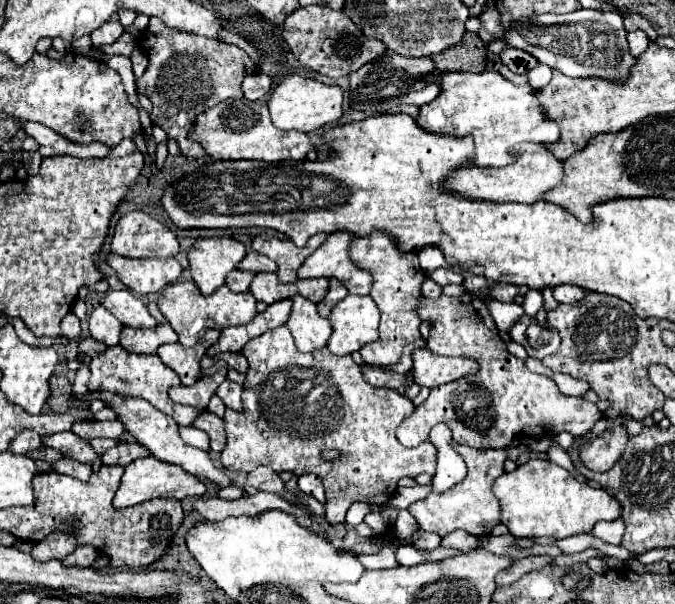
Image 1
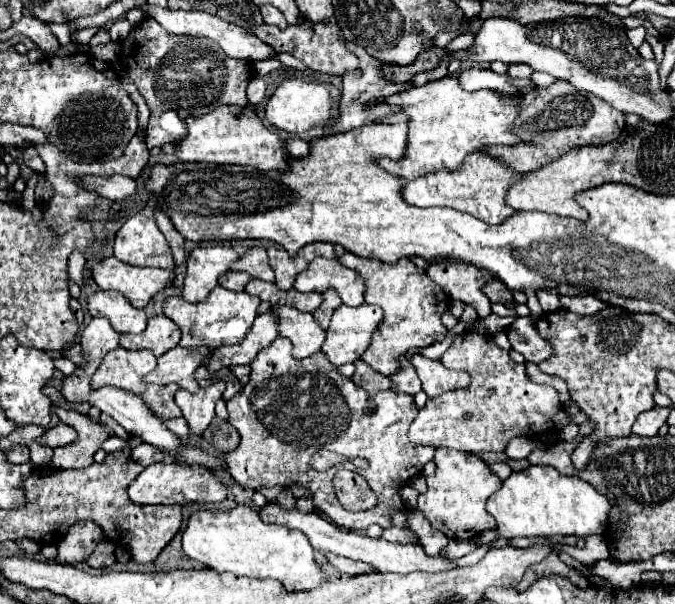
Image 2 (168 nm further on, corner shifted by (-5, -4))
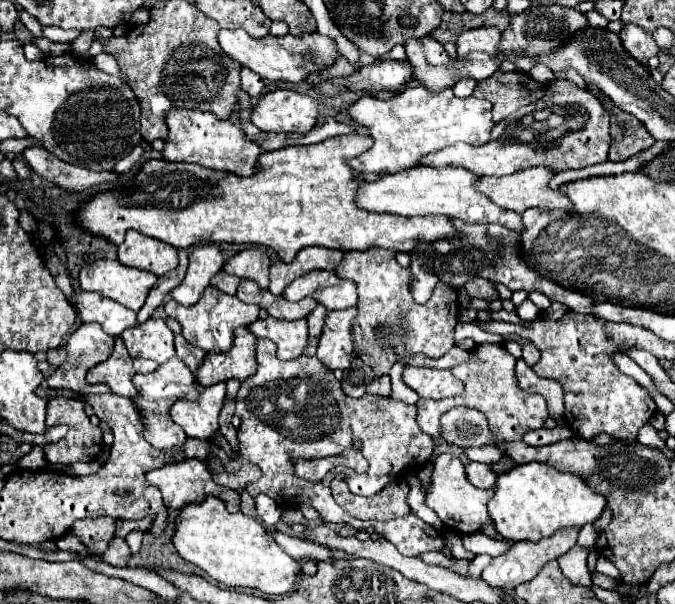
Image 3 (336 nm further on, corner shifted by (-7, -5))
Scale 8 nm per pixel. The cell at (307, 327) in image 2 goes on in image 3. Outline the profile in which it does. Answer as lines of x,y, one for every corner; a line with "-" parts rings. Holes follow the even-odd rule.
266,318
266,320
256,320
254,324
248,326
248,330
256,338
268,338
276,344
276,354
280,360
292,360
302,356
306,344
308,344
308,324
306,320
276,320
276,318

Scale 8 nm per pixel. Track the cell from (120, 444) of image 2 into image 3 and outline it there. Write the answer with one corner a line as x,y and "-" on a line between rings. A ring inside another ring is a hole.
172,356
168,362
160,364
154,372
150,374
136,374
132,378
134,386
138,388
138,396
132,398
134,404
146,404
146,420
148,420
148,442
154,446
154,448
160,448
160,450
166,450
166,448
172,448
172,446
178,446
186,440
186,434
180,426
176,426
172,420
170,420
170,408
176,400
182,400
186,398
188,400
197,400
198,388
194,384
194,375
188,366

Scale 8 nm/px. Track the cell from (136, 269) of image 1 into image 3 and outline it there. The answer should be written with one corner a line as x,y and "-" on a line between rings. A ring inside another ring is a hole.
96,260
80,270
80,288
98,292
134,312
138,312
158,280
156,274
128,268
118,260

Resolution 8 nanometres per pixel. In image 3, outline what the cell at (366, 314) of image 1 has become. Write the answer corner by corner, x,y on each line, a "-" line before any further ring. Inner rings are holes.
356,308
332,310
326,314
324,332
318,342
316,358
330,370
346,370
350,366
350,356
354,348
350,324
354,316

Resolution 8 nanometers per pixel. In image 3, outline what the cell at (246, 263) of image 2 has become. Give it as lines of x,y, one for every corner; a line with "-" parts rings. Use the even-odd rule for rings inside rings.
262,248
242,250
224,264
224,272
234,274
238,278
250,278
260,288
268,288
268,268
270,258

